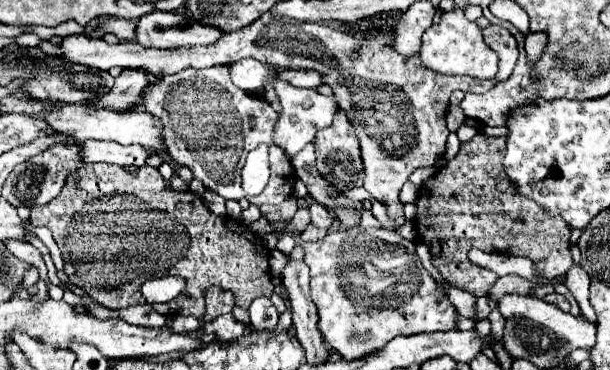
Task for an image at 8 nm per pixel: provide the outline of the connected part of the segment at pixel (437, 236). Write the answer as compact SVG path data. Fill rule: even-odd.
M477 134L473 140L461 144L455 160L419 188L415 202L415 228L419 238L431 250L433 266L449 284L469 290L475 298L485 296L497 276L467 260L467 252L471 248L527 256L537 264L539 274L547 280L563 276L573 266L569 252L571 228L565 220L545 214L537 202L521 198L517 190L513 190L513 184L505 178L503 158L505 138L487 138Z

